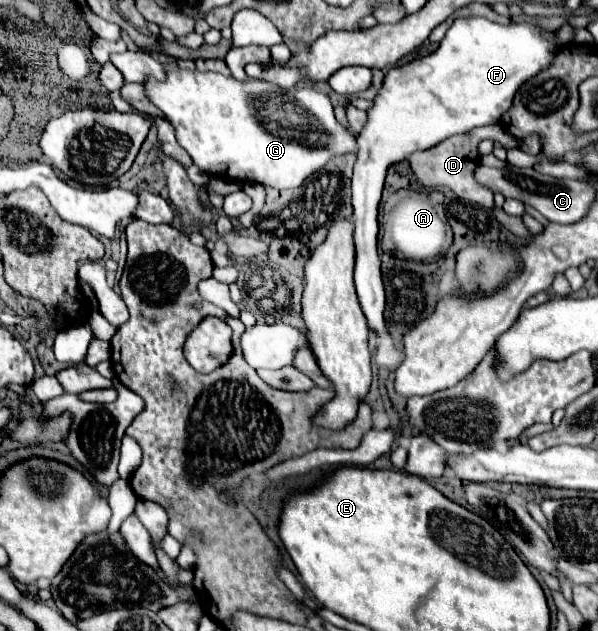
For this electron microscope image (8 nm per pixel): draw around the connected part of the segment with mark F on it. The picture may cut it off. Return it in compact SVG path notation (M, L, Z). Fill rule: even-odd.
M460 18L446 32L438 50L410 64L390 68L384 86L368 110L368 122L358 136L358 160L352 174L354 242L356 242L356 294L368 328L386 334L386 294L378 258L378 204L384 176L390 164L406 160L416 150L428 150L442 140L470 132L466 126L496 124L512 106L516 90L542 68L548 68L558 46L542 38L542 28L520 24L496 24L486 18Z

